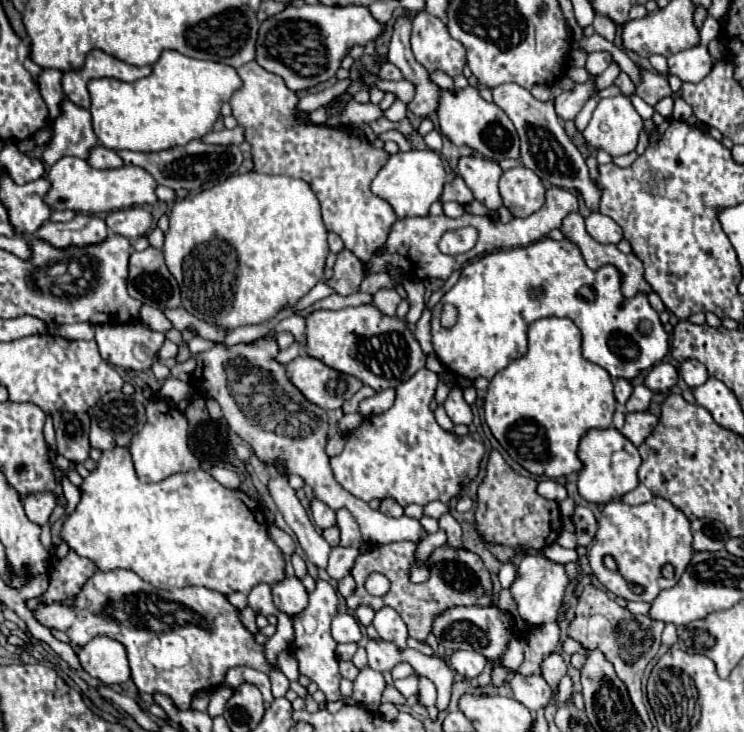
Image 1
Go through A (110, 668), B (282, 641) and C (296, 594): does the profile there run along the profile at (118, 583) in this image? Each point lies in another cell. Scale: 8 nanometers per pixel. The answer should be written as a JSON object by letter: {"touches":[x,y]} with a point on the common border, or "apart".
{"A":{"touches":[120,644]},"B":{"touches":[265,655]},"C":"apart"}

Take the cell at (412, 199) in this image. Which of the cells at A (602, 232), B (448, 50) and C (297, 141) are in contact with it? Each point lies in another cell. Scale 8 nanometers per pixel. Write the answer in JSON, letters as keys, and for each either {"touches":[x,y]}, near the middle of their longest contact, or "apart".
{"A":"apart","B":"apart","C":{"touches":[379,196]}}

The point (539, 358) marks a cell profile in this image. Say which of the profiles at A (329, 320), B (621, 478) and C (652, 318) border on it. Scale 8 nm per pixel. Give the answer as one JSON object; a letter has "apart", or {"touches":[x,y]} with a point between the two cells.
{"A":"apart","B":{"touches":[578,445]},"C":{"touches":[581,345]}}

